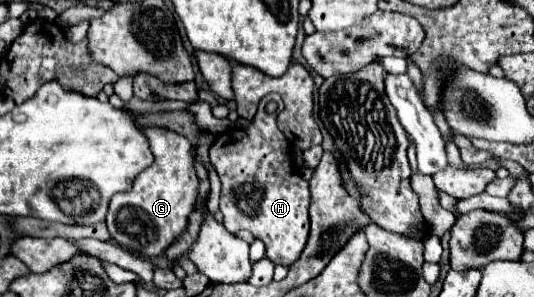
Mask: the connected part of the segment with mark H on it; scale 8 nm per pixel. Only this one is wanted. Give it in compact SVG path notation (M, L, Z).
M265 96L253 124L247 130L239 128L219 134L209 156L223 186L221 212L225 228L233 234L249 230L255 238L265 242L265 256L273 264L291 266L301 256L309 236L311 192L309 182L301 178L291 160L287 138L277 128L279 112L281 96Z

